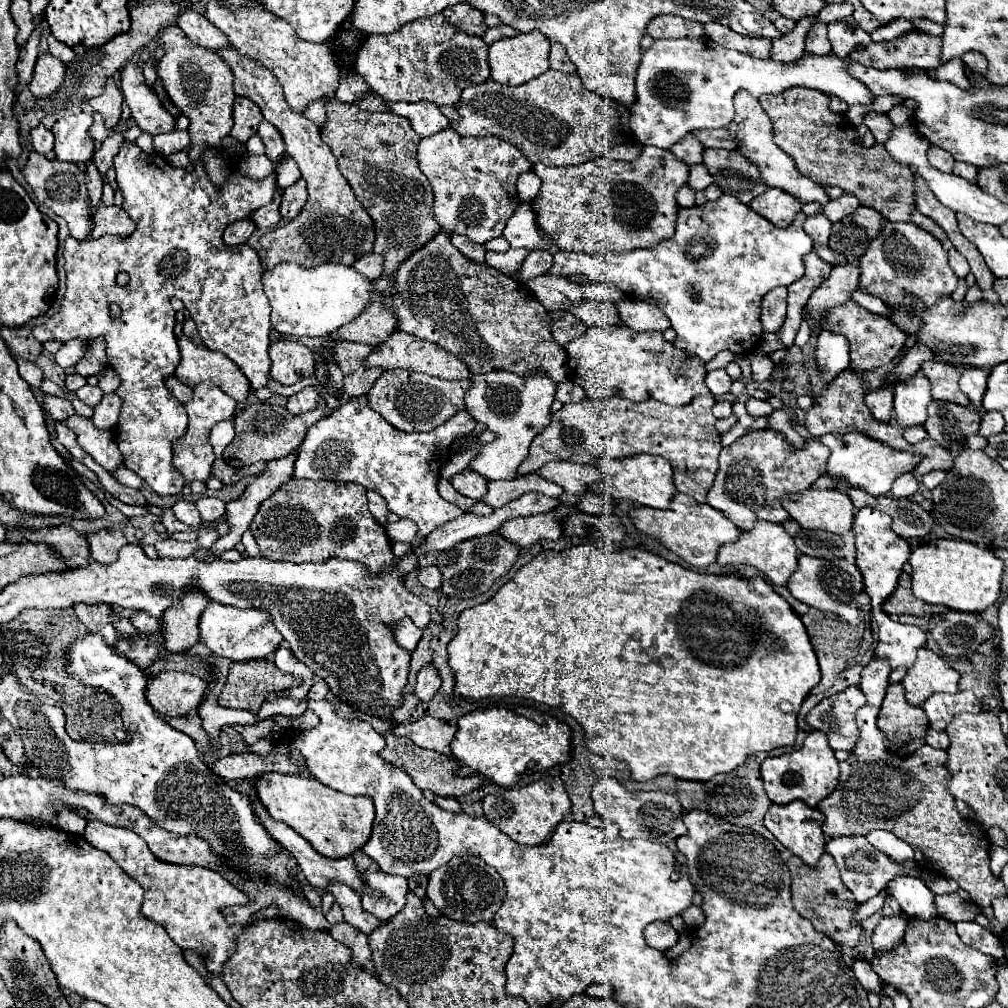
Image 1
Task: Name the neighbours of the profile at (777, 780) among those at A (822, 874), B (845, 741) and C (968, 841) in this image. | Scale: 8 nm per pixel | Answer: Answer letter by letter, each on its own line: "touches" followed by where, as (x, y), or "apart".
A: apart
B: touches (826, 738)
C: touches (833, 789)

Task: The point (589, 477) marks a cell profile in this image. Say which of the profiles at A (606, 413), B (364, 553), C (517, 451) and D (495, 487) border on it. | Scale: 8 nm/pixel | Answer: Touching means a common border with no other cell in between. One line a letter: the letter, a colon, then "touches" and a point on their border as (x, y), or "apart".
A: touches (566, 460)
B: apart
C: apart
D: touches (551, 481)

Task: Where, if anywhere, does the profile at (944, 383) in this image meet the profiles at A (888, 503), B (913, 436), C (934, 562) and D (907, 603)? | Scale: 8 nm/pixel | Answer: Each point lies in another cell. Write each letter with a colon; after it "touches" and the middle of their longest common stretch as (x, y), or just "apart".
A: apart
B: apart
C: apart
D: apart

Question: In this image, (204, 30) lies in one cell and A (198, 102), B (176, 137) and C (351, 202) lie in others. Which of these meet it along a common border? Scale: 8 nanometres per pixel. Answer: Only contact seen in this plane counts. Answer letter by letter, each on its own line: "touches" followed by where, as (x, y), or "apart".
A: touches (191, 41)
B: apart
C: touches (222, 46)

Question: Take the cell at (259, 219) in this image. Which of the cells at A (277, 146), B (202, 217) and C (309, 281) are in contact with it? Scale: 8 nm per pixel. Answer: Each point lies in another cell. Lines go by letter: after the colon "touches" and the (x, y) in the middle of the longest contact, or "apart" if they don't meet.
A: apart
B: touches (264, 204)
C: apart

